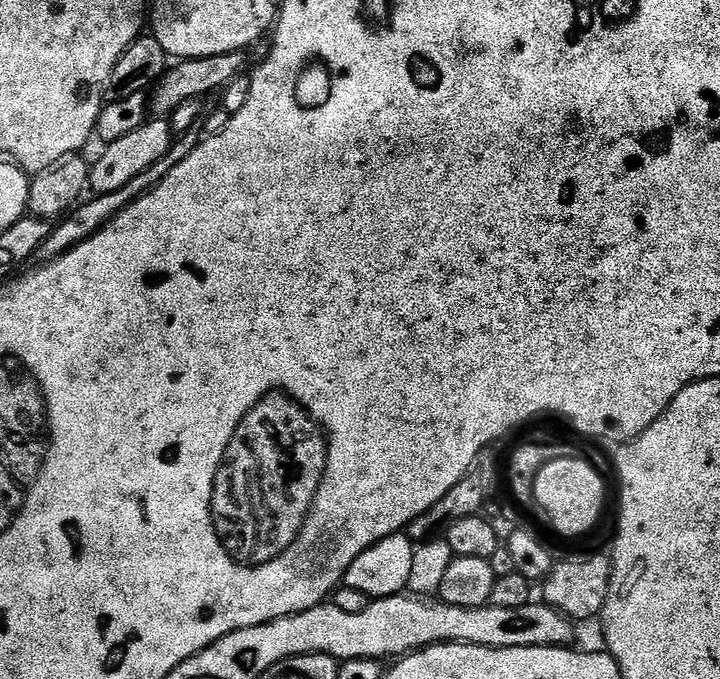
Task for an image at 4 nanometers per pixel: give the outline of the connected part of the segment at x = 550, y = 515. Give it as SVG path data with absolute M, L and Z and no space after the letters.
M564 454L538 470L532 499L535 507L544 511L554 531L564 536L584 536L604 512L604 480L596 473L594 465Z

